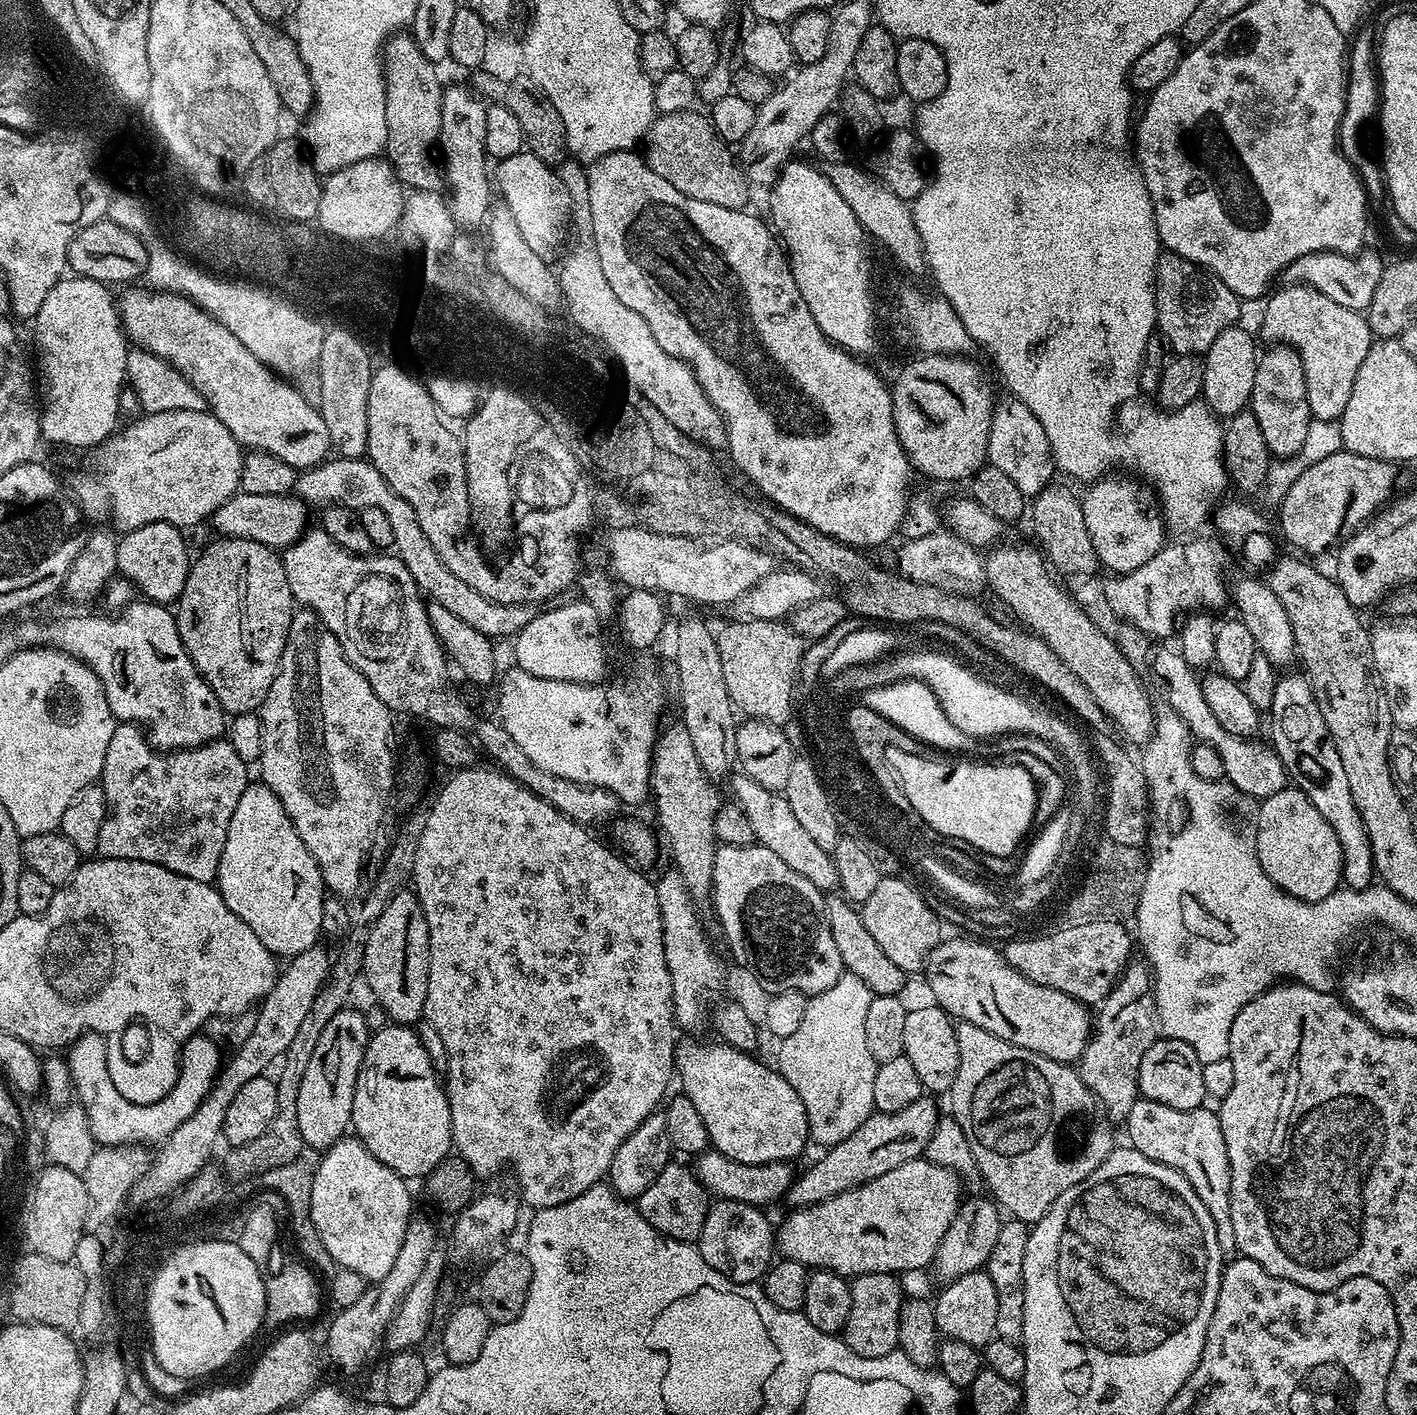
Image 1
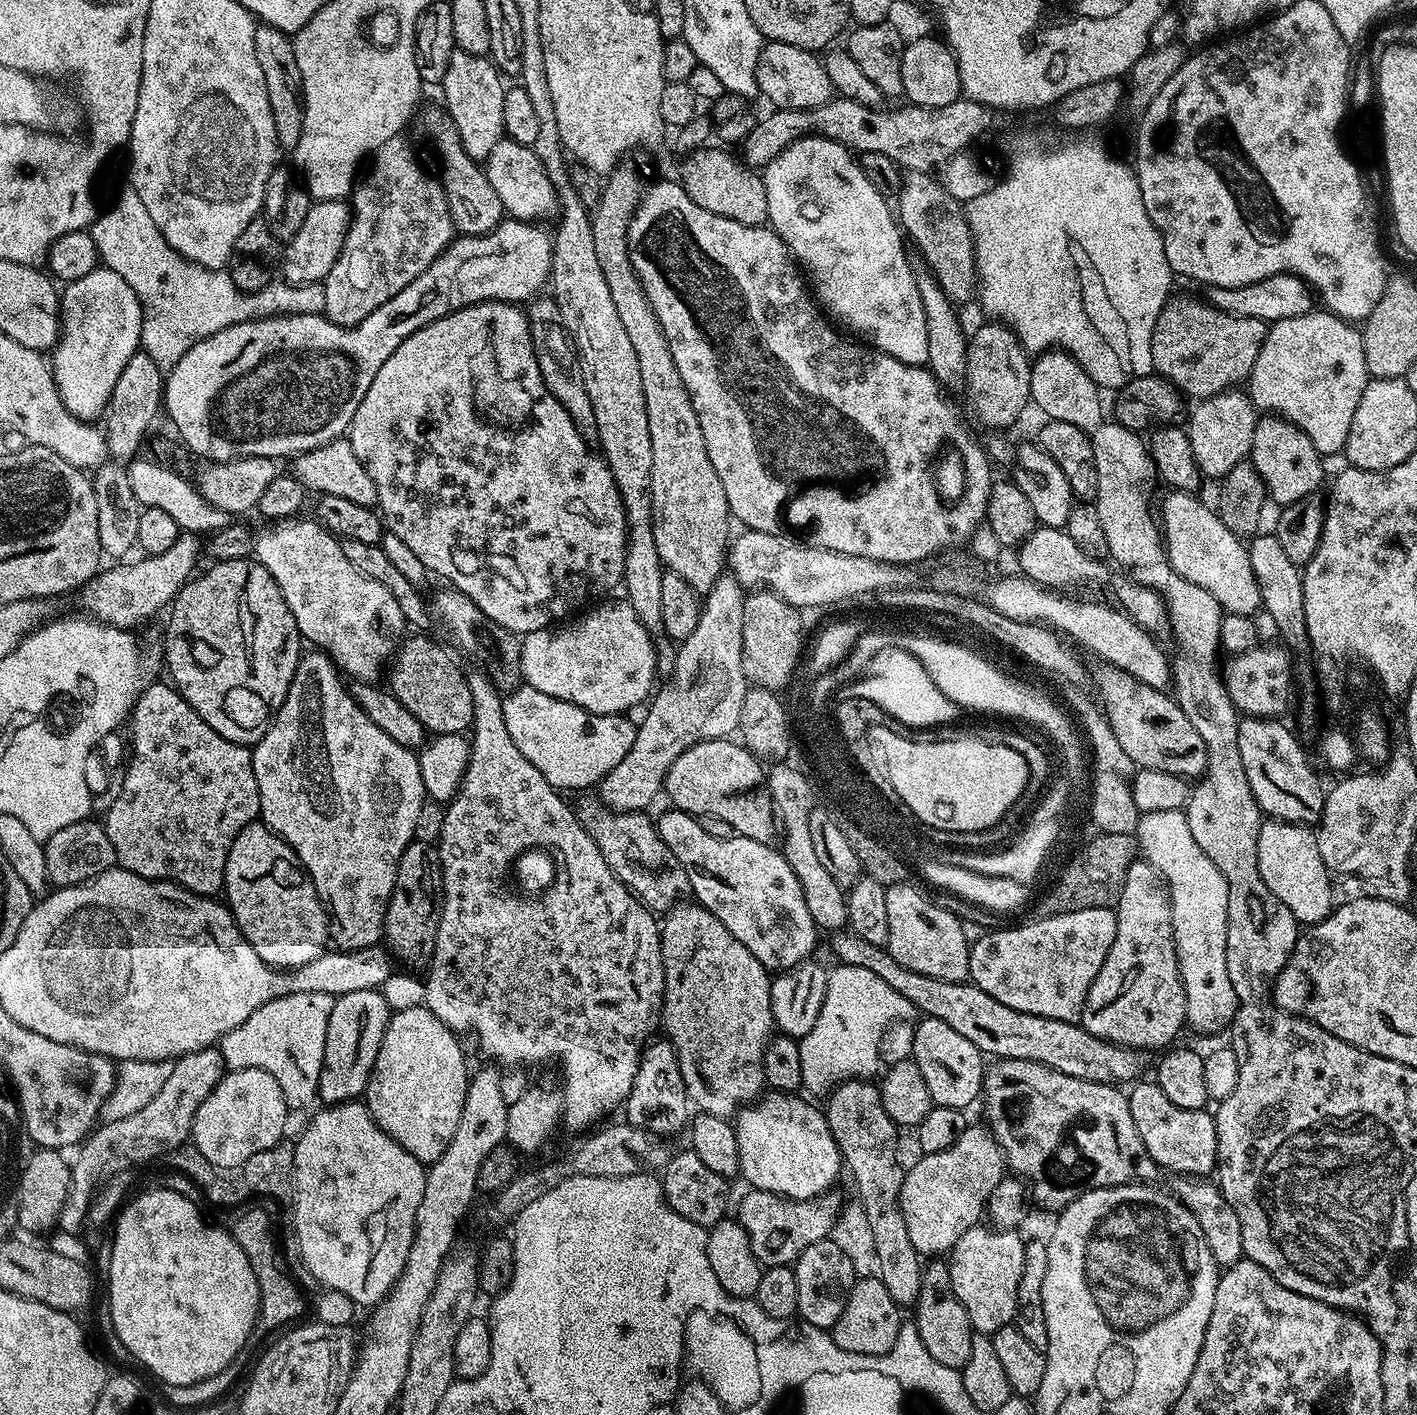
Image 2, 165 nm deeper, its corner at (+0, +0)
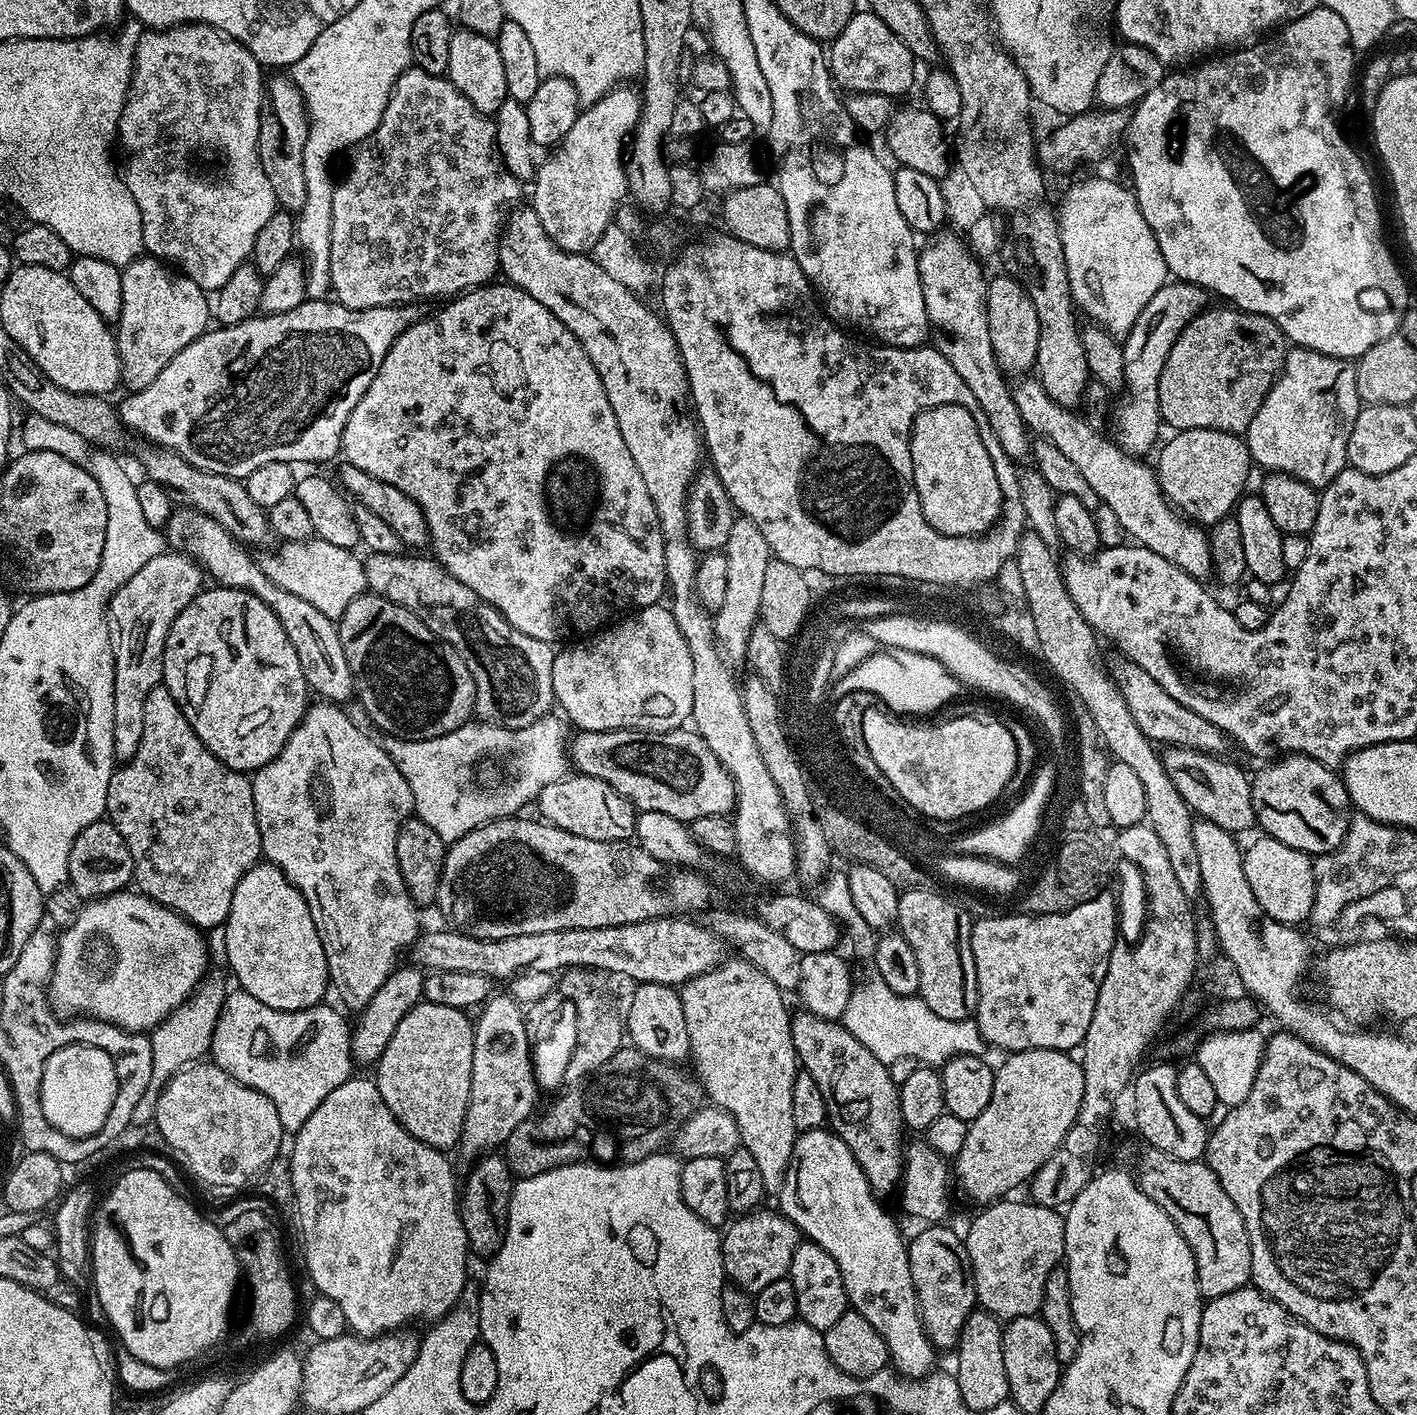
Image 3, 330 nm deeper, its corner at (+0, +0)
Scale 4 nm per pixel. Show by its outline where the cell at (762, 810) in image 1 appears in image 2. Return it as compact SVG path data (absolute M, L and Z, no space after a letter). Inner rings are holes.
M732 738L711 740L690 746L670 766L663 791L672 799L671 807L694 817L722 818L734 826L737 836L772 844L778 836L776 807L766 786L766 768L743 743Z

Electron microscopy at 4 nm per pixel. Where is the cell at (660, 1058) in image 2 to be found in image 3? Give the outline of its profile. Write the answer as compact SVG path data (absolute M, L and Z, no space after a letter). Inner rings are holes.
M637 983L626 1008L626 1036L631 1047L645 1052L655 1060L666 1060L679 1065L687 1061L690 1053L690 1038L686 1034L686 1014L682 1014L682 998L671 984Z

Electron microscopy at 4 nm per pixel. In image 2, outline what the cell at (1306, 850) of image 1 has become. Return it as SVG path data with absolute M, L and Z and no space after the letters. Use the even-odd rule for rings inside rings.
M1265 819L1258 834L1258 870L1262 874L1262 882L1270 886L1270 894L1286 902L1286 910L1294 914L1297 925L1317 924L1332 913L1332 882L1319 854L1316 832L1309 825Z

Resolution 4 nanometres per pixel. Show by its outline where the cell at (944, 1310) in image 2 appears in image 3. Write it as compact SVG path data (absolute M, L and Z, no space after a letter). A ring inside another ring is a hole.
M924 1226L916 1237L907 1241L908 1261L910 1262L910 1278L914 1278L914 1290L916 1291L916 1306L920 1310L920 1321L924 1327L924 1333L932 1347L937 1350L949 1348L955 1349L960 1343L962 1326L966 1326L966 1318L970 1318L972 1312L977 1311L976 1287L972 1277L972 1263L970 1254L964 1245L964 1236L956 1233L948 1226Z

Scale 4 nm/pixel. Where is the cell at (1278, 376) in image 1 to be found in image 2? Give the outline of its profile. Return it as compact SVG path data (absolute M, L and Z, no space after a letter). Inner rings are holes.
M1264 414L1257 419L1250 463L1268 487L1268 498L1273 505L1293 504L1321 491L1319 488L1324 480L1325 461L1320 451L1308 441L1304 433L1293 428L1283 418Z

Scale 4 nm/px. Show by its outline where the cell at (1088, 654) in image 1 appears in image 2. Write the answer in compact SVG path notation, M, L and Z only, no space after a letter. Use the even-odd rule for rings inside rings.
M1101 663L1090 680L1096 683L1099 703L1114 730L1122 750L1130 754L1137 769L1162 770L1185 778L1200 778L1208 771L1208 755L1202 737L1194 730L1190 718L1182 714L1175 699L1167 691L1157 690L1138 682L1121 668Z

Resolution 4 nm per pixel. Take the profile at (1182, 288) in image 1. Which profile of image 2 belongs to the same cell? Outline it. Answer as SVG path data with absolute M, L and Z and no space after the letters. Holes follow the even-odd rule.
M1173 295L1164 303L1152 335L1152 367L1155 375L1169 380L1185 397L1199 402L1243 385L1258 362L1258 350L1268 325L1258 318L1222 314L1203 299Z

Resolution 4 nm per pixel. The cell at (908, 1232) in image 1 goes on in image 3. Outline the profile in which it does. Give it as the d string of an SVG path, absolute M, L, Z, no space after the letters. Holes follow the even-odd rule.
M1031 1048L1030 1050L1022 1050L1021 1052L1013 1052L1005 1055L1004 1061L1001 1062L1000 1068L994 1072L994 1090L990 1098L990 1106L986 1106L986 1110L982 1110L982 1114L978 1114L978 1118L974 1118L968 1125L968 1133L966 1134L966 1146L962 1146L962 1150L954 1158L954 1180L960 1188L972 1200L977 1200L977 1205L987 1206L1001 1198L1007 1197L1020 1183L1031 1181L1032 1175L1044 1165L1054 1154L1054 1150L1058 1150L1060 1145L1064 1143L1066 1134L1076 1124L1076 1119L1080 1113L1082 1106L1082 1098L1084 1097L1084 1065L1079 1059L1076 1060L1075 1055L1068 1052L1059 1052L1053 1048Z

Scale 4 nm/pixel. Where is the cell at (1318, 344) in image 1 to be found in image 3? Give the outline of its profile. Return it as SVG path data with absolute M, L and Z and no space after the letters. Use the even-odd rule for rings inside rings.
M1289 347L1287 356L1284 357L1284 370L1277 376L1274 386L1266 394L1258 414L1254 414L1254 422L1250 422L1246 433L1248 452L1252 456L1253 465L1264 467L1268 472L1285 472L1288 476L1298 478L1306 482L1311 488L1322 490L1337 474L1348 464L1348 443L1350 442L1350 430L1354 430L1354 422L1358 418L1362 405L1358 398L1358 378L1356 377L1356 365L1351 360L1334 358L1330 354L1318 354L1318 350L1309 348Z

